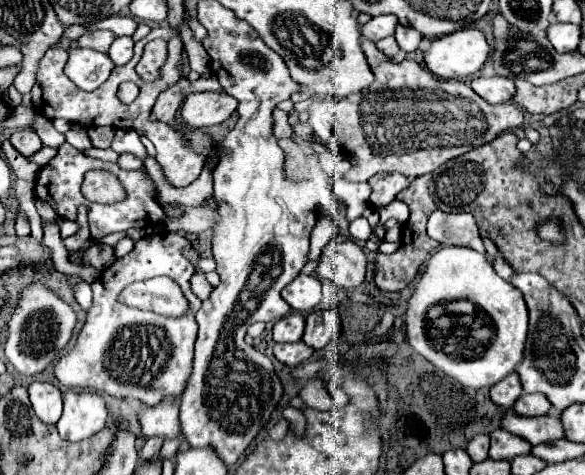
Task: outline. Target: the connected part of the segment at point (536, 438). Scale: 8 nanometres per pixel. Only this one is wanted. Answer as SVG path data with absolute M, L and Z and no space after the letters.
M508 408L506 414L502 416L502 428L508 430L510 434L526 438L532 446L564 438L564 430L562 430L562 424L560 424L560 418L556 416L556 412L528 418L528 416L520 416L512 408Z

